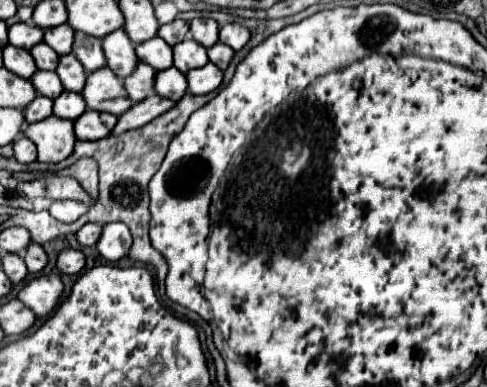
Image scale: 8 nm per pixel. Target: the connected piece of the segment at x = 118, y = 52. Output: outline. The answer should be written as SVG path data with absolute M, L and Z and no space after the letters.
M122 29L112 31L112 35L102 37L102 51L106 57L106 65L120 79L128 77L138 63L138 57L134 53L134 43L130 43L128 35Z

